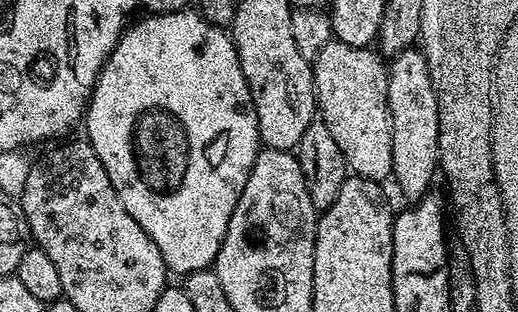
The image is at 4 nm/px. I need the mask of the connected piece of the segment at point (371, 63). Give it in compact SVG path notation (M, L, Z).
M331 39L312 60L313 89L317 95L319 119L331 130L331 138L343 150L346 169L352 175L378 182L393 174L391 158L391 118L387 102L389 70L380 51L372 47L347 46Z

